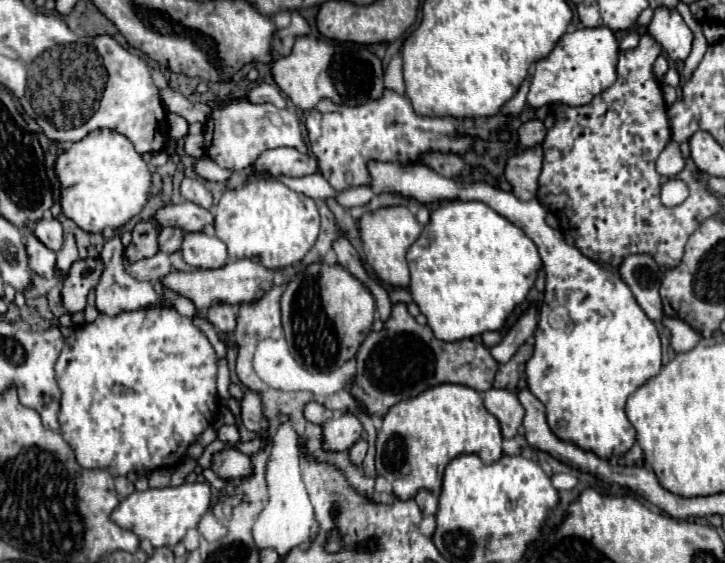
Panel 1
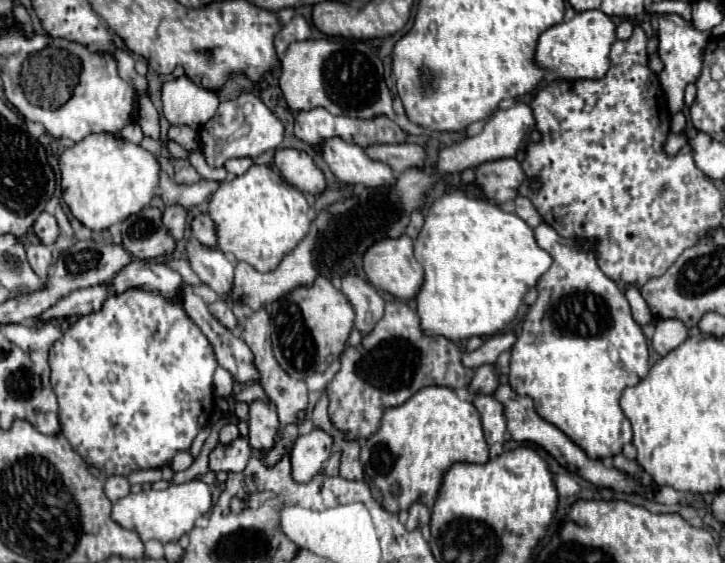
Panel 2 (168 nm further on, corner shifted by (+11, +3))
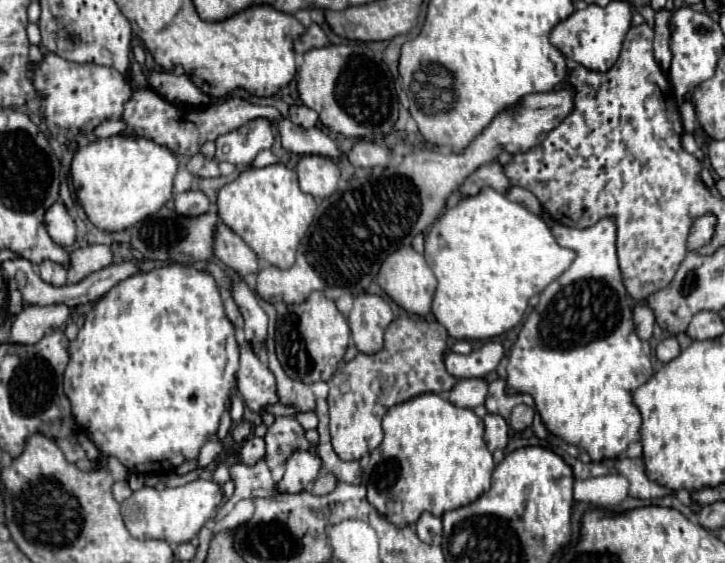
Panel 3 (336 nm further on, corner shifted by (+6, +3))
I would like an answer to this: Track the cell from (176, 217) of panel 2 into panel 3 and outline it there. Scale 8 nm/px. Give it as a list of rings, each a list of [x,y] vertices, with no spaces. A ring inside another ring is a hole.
[[[184,191],[176,197],[176,213],[184,217],[198,217],[208,211],[208,199],[202,191]]]

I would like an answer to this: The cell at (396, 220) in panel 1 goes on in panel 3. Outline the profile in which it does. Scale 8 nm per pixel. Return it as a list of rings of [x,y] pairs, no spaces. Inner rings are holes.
[[[402,247],[396,249],[394,253],[390,253],[390,257],[386,257],[386,261],[382,263],[376,283],[408,313],[416,313],[416,315],[426,315],[430,311],[430,303],[434,297],[434,289],[436,289],[436,277],[432,273],[432,269],[428,267],[424,255],[416,253],[412,247]]]

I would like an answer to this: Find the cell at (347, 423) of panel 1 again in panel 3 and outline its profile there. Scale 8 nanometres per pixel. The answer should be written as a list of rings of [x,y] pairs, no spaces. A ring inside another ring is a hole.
[[[298,449],[286,461],[286,473],[278,483],[278,489],[286,489],[288,493],[304,491],[312,487],[312,483],[320,475],[320,469],[322,469],[322,459],[314,449],[308,451]]]

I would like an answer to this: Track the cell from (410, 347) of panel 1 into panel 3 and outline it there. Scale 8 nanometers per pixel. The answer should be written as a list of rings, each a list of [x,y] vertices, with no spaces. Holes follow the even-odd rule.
[[[404,315],[394,319],[384,331],[384,349],[366,355],[358,353],[352,361],[344,363],[342,371],[334,373],[328,381],[330,405],[330,435],[336,455],[344,461],[358,461],[382,443],[382,417],[384,413],[422,393],[446,395],[458,383],[444,367],[444,353],[448,333],[430,317]]]

